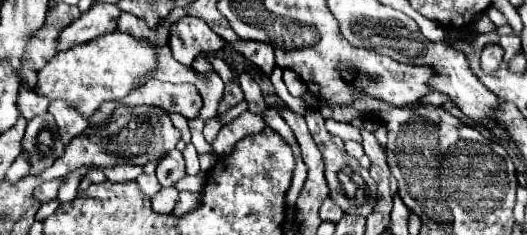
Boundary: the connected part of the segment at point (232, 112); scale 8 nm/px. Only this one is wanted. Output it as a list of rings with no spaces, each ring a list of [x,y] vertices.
[[[242,101],[237,106],[228,110],[226,113],[218,115],[218,118],[220,119],[223,125],[226,125],[230,123],[232,120],[234,120],[235,118],[237,118],[239,115],[241,115],[246,110],[248,110],[248,105],[245,101]]]

